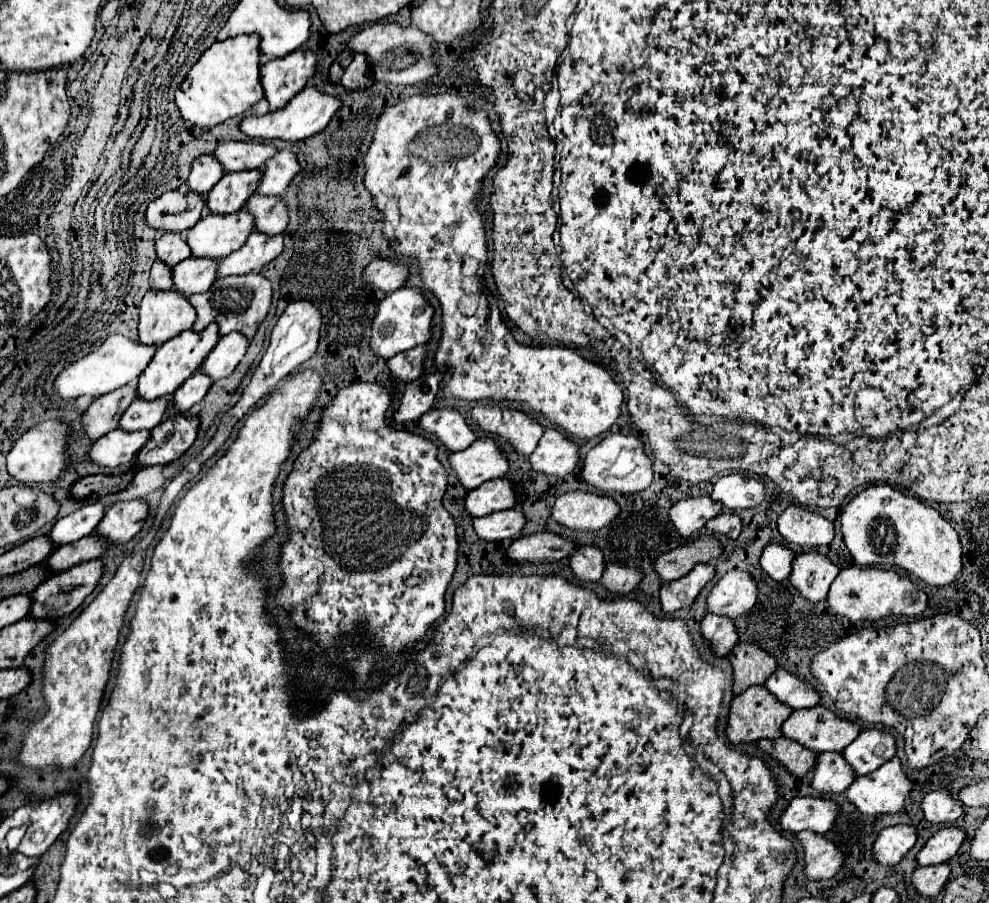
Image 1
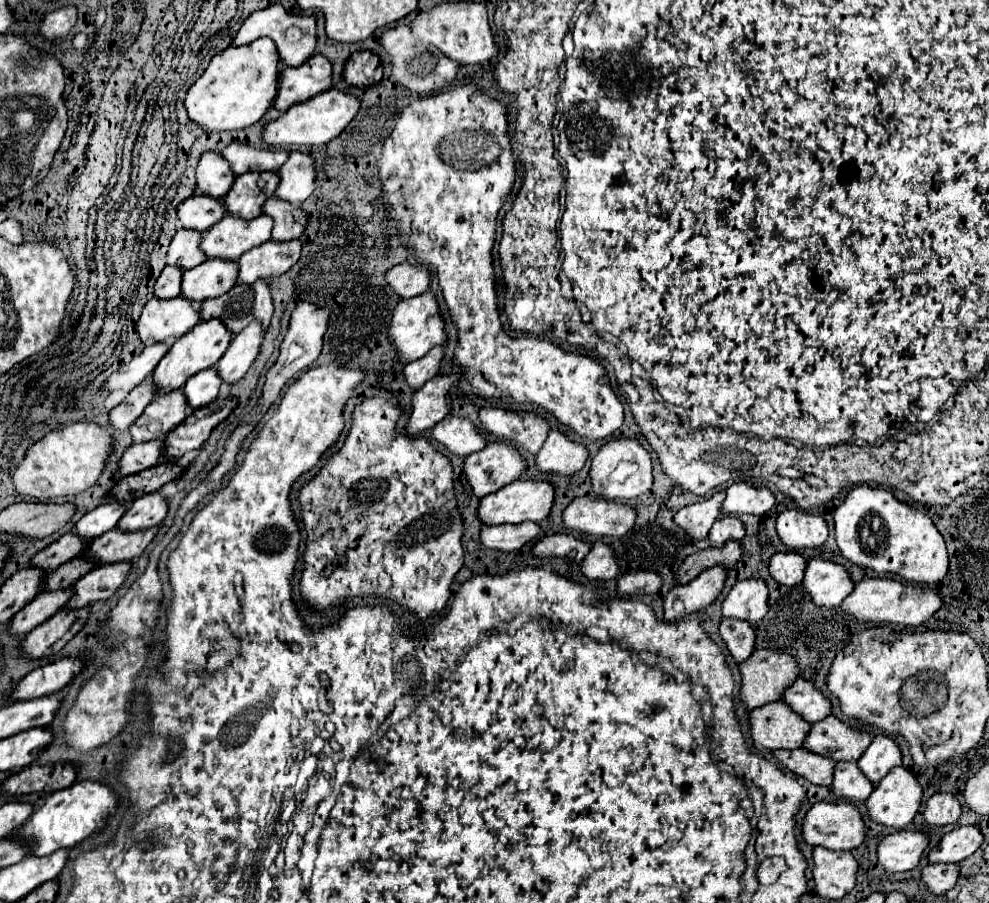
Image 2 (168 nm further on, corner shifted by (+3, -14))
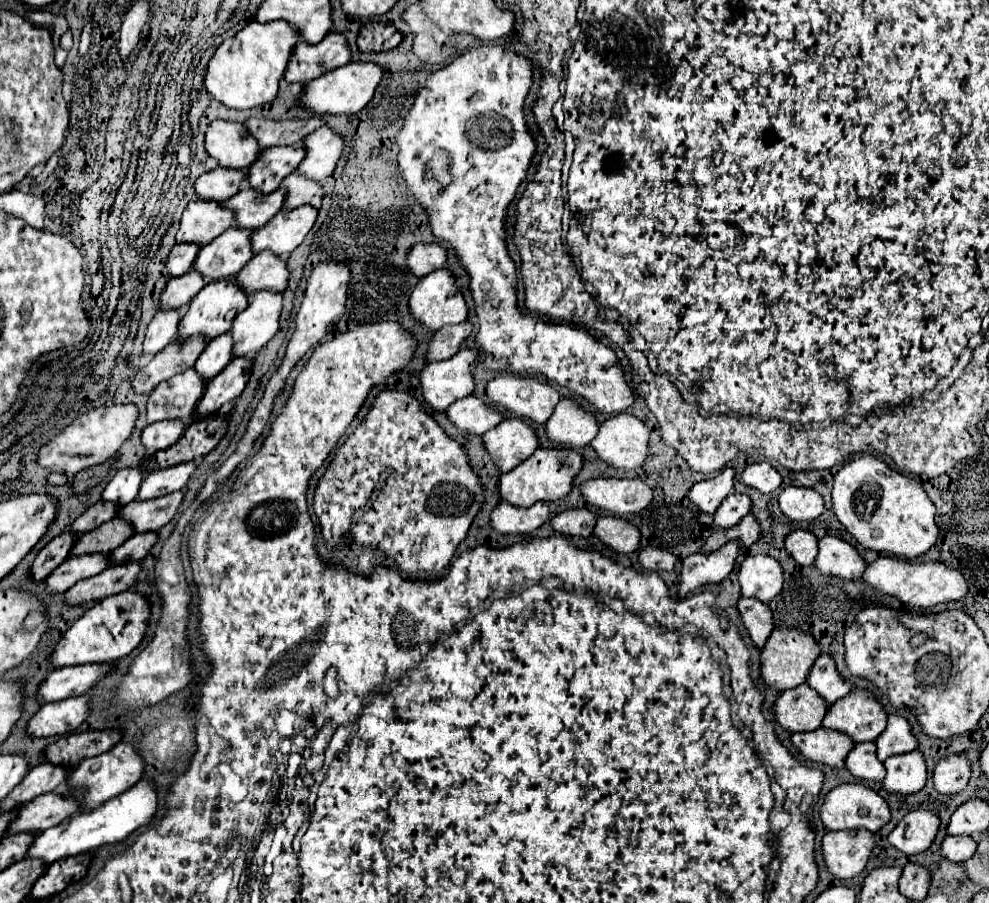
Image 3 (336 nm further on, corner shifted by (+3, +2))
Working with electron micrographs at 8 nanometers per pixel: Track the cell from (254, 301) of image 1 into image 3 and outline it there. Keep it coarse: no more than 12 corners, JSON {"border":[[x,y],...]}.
{"border":[[259,252],[235,280],[249,296],[263,288],[283,292],[287,262]]}

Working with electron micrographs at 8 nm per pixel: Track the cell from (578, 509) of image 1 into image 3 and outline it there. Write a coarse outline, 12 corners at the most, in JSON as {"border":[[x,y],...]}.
{"border":[[595,478],[585,500],[615,516],[641,512],[653,490],[639,478]]}

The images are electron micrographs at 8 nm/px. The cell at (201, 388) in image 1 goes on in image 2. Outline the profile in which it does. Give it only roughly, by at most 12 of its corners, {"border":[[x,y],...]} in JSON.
{"border":[[207,368],[187,380],[183,394],[193,410],[217,398],[221,378]]}

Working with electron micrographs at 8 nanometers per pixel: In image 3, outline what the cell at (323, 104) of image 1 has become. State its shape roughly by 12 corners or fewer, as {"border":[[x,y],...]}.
{"border":[[349,62],[305,86],[313,114],[357,114],[385,68]]}

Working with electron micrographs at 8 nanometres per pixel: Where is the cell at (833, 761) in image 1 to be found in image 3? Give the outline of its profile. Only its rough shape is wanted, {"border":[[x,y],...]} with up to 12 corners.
{"border":[[873,742],[855,744],[845,764],[861,780],[885,776]]}

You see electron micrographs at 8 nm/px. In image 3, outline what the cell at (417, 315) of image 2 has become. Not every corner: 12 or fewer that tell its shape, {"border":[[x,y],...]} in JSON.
{"border":[[449,268],[419,280],[411,314],[429,330],[467,320]]}

